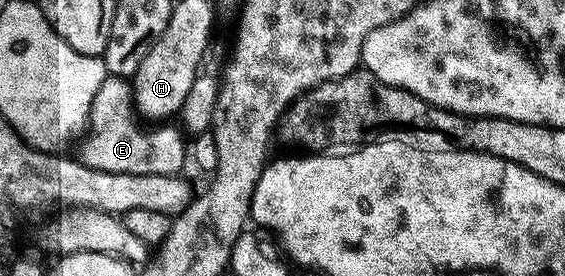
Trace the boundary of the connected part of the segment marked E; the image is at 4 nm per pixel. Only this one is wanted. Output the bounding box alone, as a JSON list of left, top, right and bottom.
[79,75,187,175]

